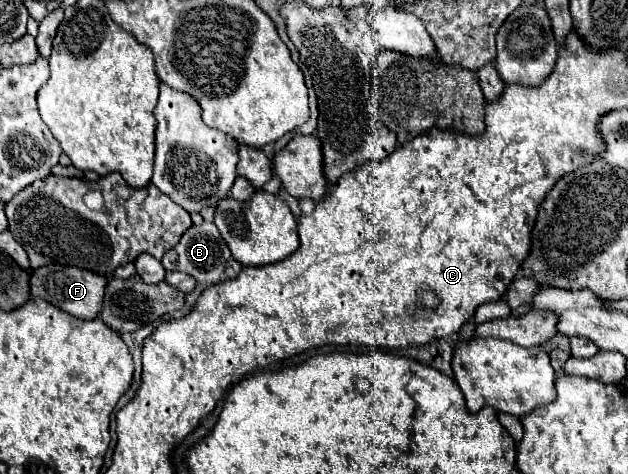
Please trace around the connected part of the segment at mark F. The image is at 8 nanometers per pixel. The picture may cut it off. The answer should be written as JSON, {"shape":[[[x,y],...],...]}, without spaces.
{"shape":[[[48,264],[38,270],[30,272],[30,296],[40,296],[52,306],[58,306],[60,310],[82,318],[82,320],[92,320],[98,316],[102,308],[102,298],[104,298],[104,288],[106,288],[106,278],[100,274],[92,274],[90,270],[74,268],[74,266],[62,266],[62,264]]]}

